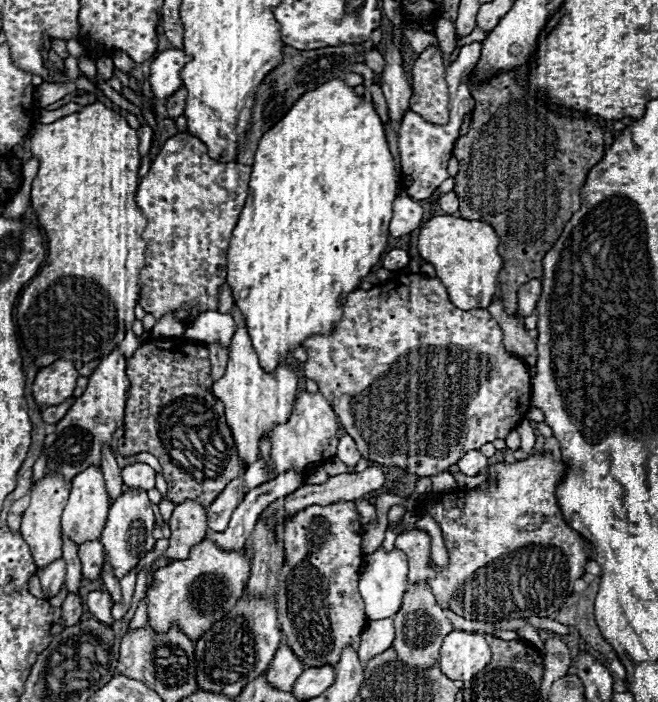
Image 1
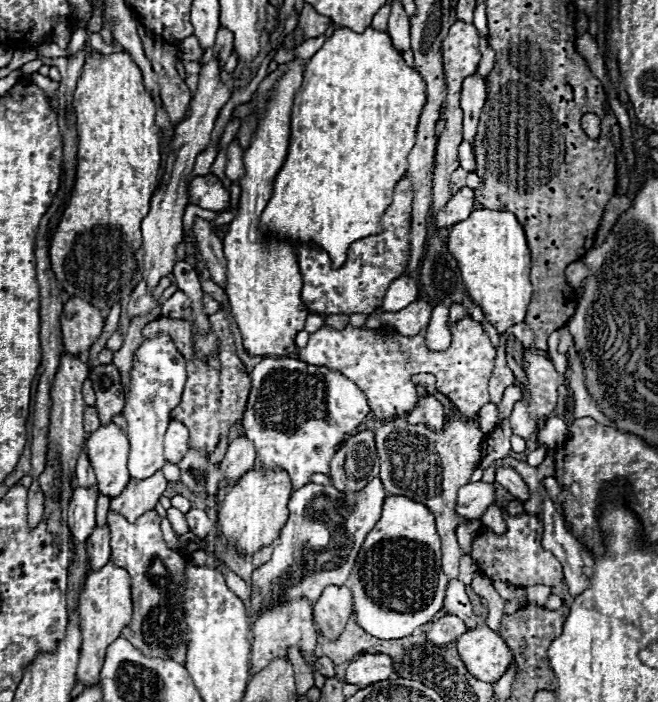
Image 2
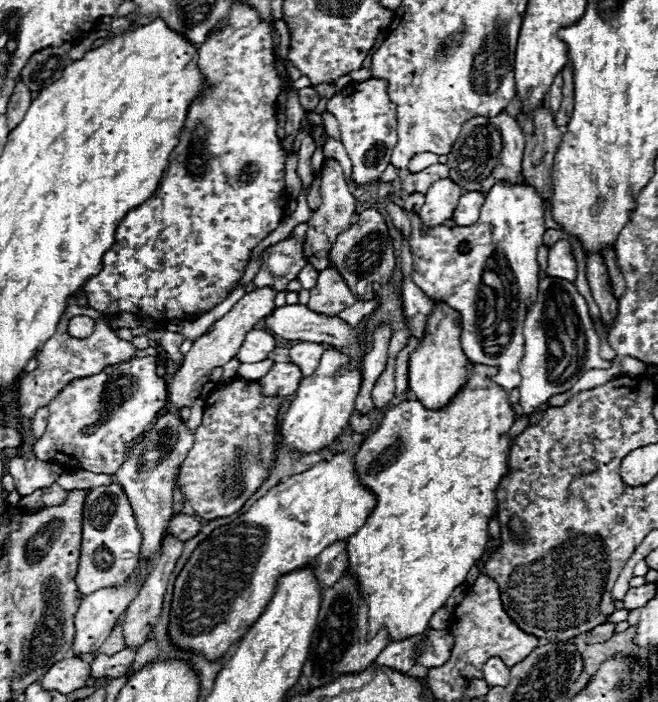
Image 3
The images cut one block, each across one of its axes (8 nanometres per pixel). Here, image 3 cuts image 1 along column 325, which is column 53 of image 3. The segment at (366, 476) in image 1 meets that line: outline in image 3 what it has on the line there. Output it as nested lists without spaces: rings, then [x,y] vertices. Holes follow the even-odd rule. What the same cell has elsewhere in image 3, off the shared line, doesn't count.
[[[56,482],[48,488],[44,488],[44,494],[42,494],[42,500],[44,500],[44,506],[58,506],[66,500],[68,496],[68,490],[60,488]]]

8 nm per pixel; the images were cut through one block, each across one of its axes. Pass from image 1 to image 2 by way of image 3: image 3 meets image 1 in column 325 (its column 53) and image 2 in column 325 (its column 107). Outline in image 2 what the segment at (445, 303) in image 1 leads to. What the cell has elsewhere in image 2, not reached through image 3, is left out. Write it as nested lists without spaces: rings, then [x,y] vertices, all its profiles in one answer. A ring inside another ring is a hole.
[[[460,318],[448,326],[452,342],[448,350],[436,352],[426,348],[426,328],[414,336],[404,336],[396,330],[368,330],[352,328],[350,324],[344,330],[332,326],[322,326],[310,334],[308,346],[300,350],[300,356],[306,364],[326,366],[330,370],[342,372],[350,382],[354,382],[366,396],[374,420],[388,420],[398,416],[408,416],[426,394],[418,394],[416,386],[410,382],[412,374],[434,374],[436,392],[446,394],[454,404],[456,412],[470,420],[478,410],[490,402],[488,396],[488,378],[494,370],[496,350],[490,344],[482,324],[472,318]]]

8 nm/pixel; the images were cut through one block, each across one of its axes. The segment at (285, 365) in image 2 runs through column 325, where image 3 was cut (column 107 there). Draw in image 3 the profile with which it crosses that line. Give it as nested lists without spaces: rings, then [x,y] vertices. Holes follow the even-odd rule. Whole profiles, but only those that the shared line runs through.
[[[152,356],[132,358],[122,364],[114,364],[104,368],[96,376],[76,378],[66,384],[60,394],[48,404],[48,426],[46,432],[32,446],[36,458],[56,462],[66,470],[86,470],[94,474],[114,474],[128,458],[130,446],[138,442],[158,418],[158,412],[166,406],[168,386],[166,380],[156,374],[158,360]]]

